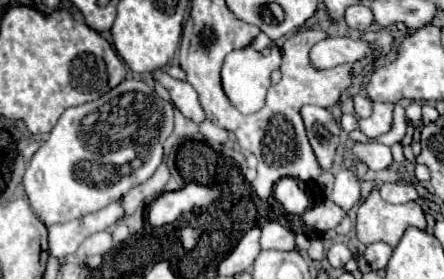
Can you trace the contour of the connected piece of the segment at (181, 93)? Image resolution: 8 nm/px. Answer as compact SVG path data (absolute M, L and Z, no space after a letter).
M156 69L152 71L152 77L154 81L158 81L160 85L164 85L174 101L174 105L186 115L190 117L192 121L200 123L202 119L206 119L202 107L200 107L200 101L198 101L198 95L196 91L192 89L192 85L188 85L188 81L178 81L174 77L170 77L166 73L166 69Z

